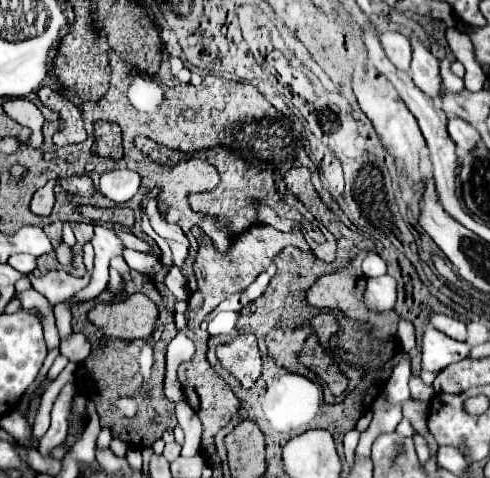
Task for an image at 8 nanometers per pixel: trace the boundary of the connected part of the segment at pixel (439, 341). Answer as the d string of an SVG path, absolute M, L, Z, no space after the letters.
M428 325L422 339L422 369L438 373L446 369L450 363L466 359L470 349L472 347L468 343L450 339L432 325Z

